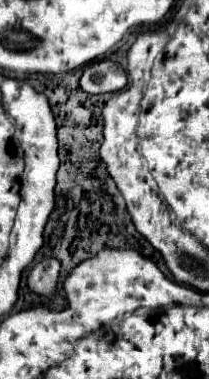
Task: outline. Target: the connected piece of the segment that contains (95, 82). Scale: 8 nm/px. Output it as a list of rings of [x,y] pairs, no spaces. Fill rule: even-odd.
[[[99,61],[85,67],[81,89],[87,93],[113,93],[127,85],[127,71],[113,61]]]

